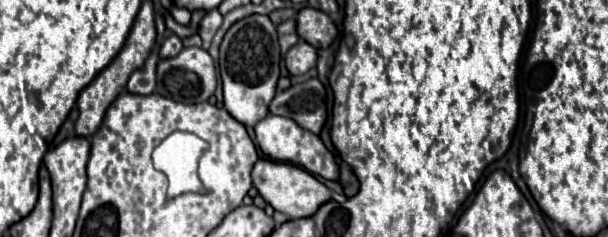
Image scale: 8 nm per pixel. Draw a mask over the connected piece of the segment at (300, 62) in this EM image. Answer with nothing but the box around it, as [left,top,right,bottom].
[284,40,316,76]

